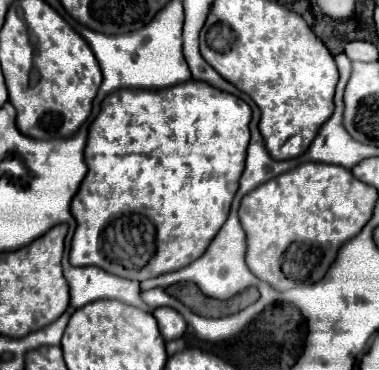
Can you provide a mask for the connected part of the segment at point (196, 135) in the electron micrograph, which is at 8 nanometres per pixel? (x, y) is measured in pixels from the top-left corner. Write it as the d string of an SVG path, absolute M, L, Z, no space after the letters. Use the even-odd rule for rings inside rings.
M188 80L188 82L176 84L170 88L162 88L162 90L120 88L108 94L102 100L98 116L88 128L88 144L84 148L84 160L88 166L88 174L70 204L70 212L76 218L76 232L70 244L70 264L92 264L116 276L124 276L128 280L142 282L142 280L148 280L148 278L154 278L154 276L160 276L172 270L180 270L188 266L190 262L194 262L196 258L200 258L202 252L208 248L210 240L220 230L220 226L226 222L232 198L238 188L238 180L244 170L244 158L246 158L246 148L250 140L250 130L248 130L250 118L252 118L252 110L242 98L232 96L228 92L220 92L218 88L212 88L210 84L202 80Z

